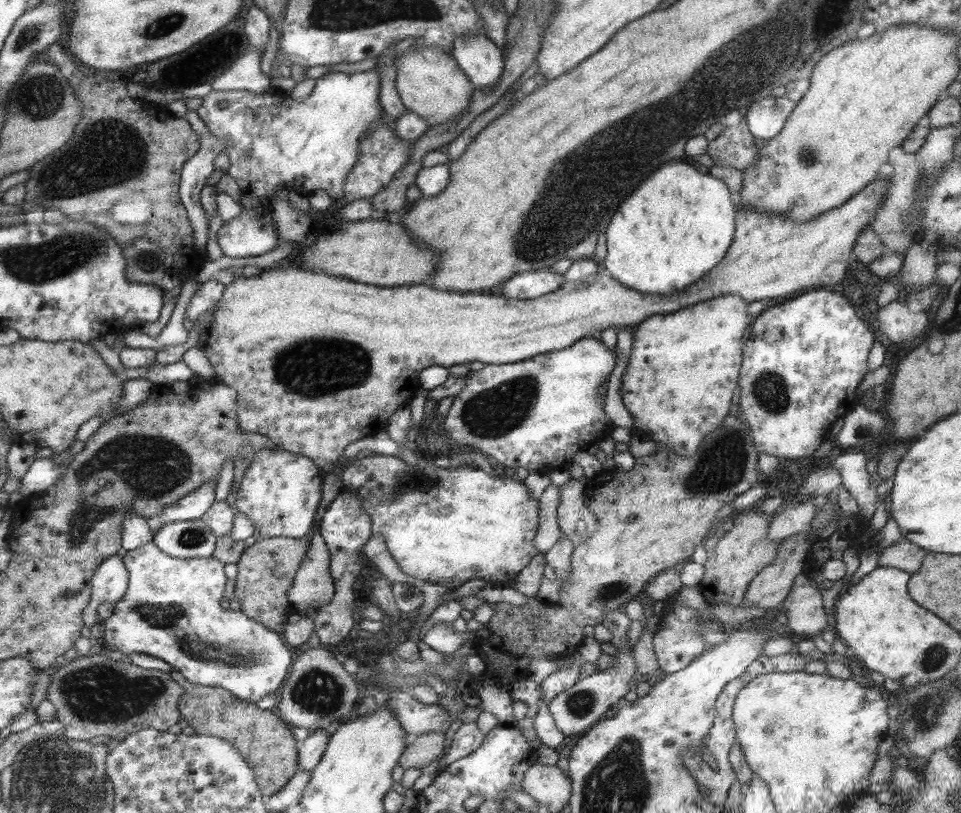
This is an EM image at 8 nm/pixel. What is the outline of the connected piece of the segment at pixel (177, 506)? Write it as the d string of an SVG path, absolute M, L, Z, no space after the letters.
M216 480L211 483L199 484L199 488L195 488L193 492L176 500L175 503L169 505L155 515L151 519L147 519L153 529L159 529L163 524L175 522L175 520L195 520L200 519L207 509L215 502L215 486Z

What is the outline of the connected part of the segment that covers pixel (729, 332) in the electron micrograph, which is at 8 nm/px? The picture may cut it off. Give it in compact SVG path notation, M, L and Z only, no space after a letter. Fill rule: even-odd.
M723 294L672 313L650 316L639 323L632 333L631 352L619 388L621 402L633 418L632 434L667 446L675 455L687 456L697 451L705 434L719 428L729 412L733 390L737 388L741 346L744 346L741 334L747 326L747 305L749 303L737 294Z

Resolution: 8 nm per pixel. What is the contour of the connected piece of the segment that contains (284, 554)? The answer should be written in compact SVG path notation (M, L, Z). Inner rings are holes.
M333 472L322 474L322 490L319 506L316 508L315 522L309 534L296 539L289 537L267 537L257 539L251 546L245 547L243 554L237 560L237 575L234 584L234 596L240 604L239 610L245 616L252 618L257 623L264 624L273 632L283 632L287 622L293 618L288 602L288 592L293 584L293 577L301 567L301 561L311 546L311 536L320 527L320 520L329 503L341 492L342 482Z

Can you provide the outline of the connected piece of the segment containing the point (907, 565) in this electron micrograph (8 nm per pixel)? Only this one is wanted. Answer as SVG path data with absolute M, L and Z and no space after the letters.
M901 537L899 541L879 552L877 567L901 568L903 572L917 572L923 560L923 550Z

